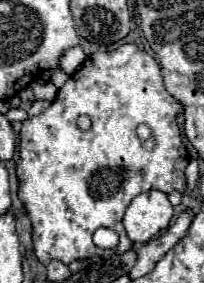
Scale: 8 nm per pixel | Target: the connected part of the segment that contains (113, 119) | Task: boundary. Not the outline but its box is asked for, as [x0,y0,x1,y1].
[16,43,188,265]

